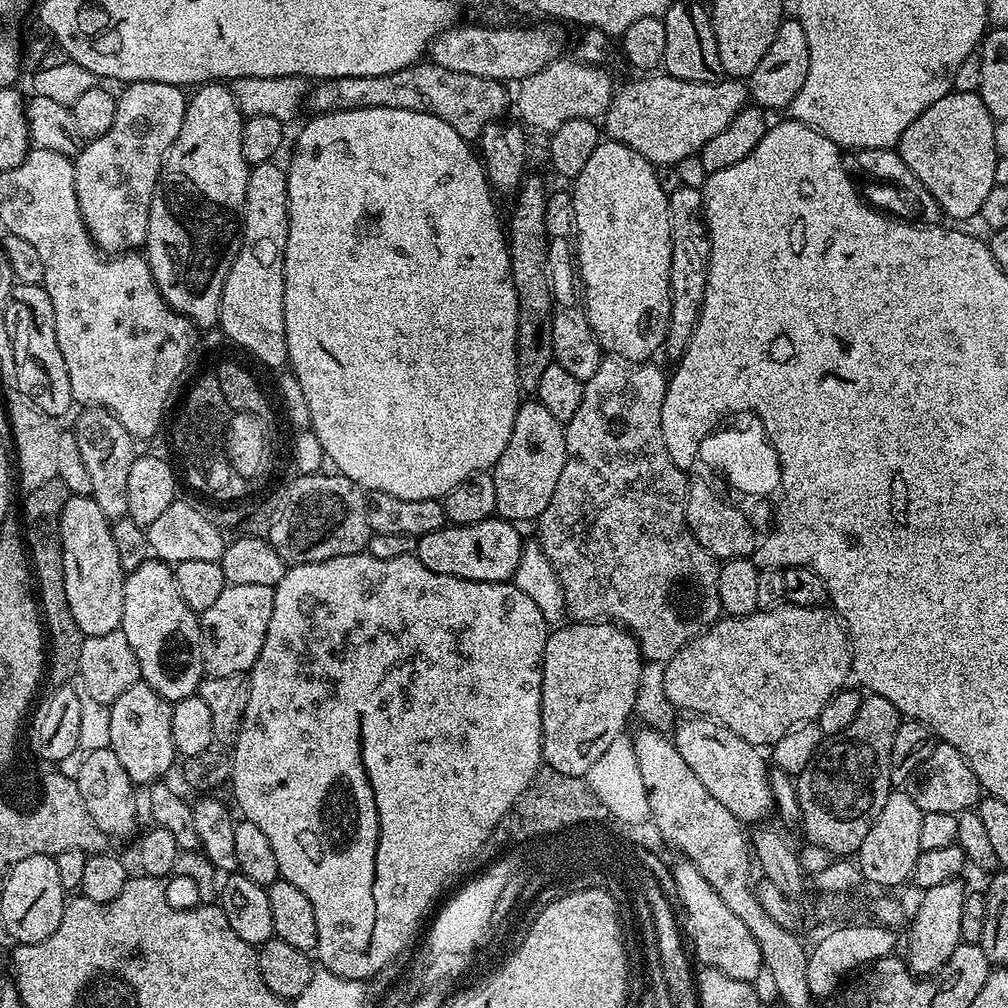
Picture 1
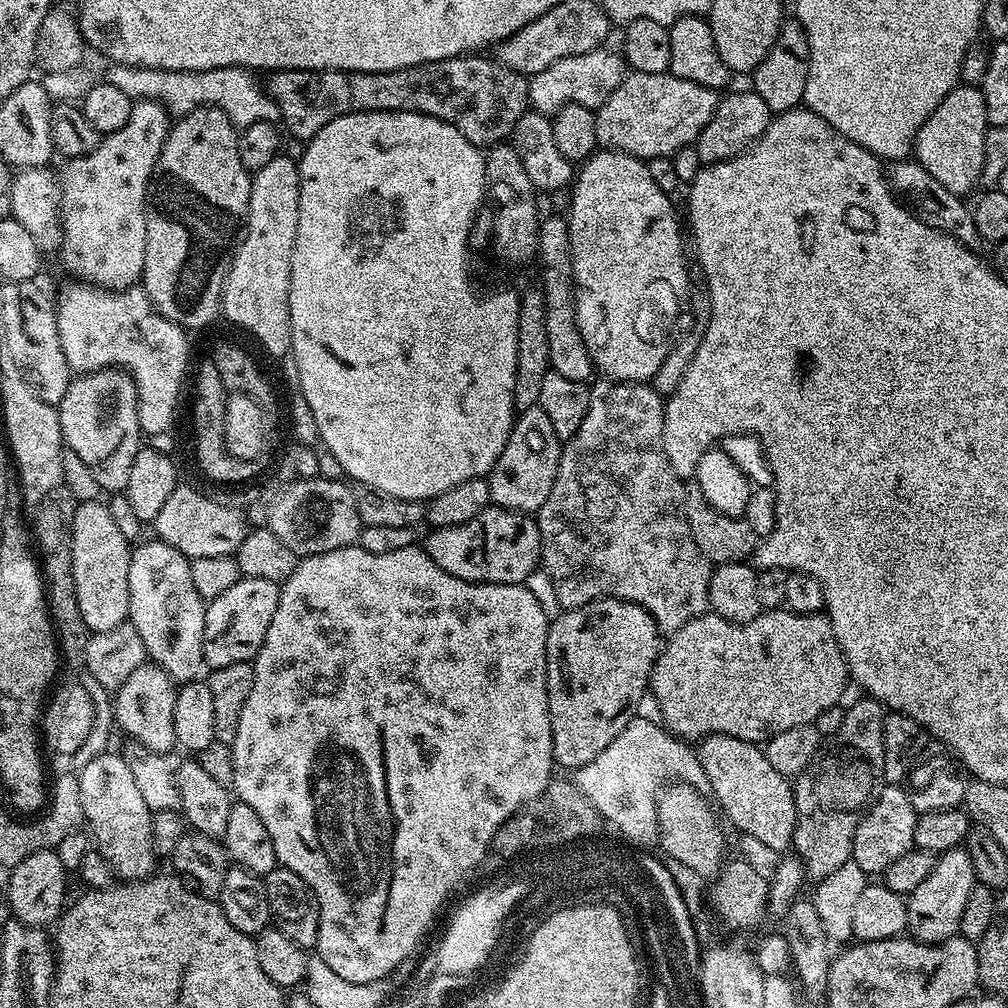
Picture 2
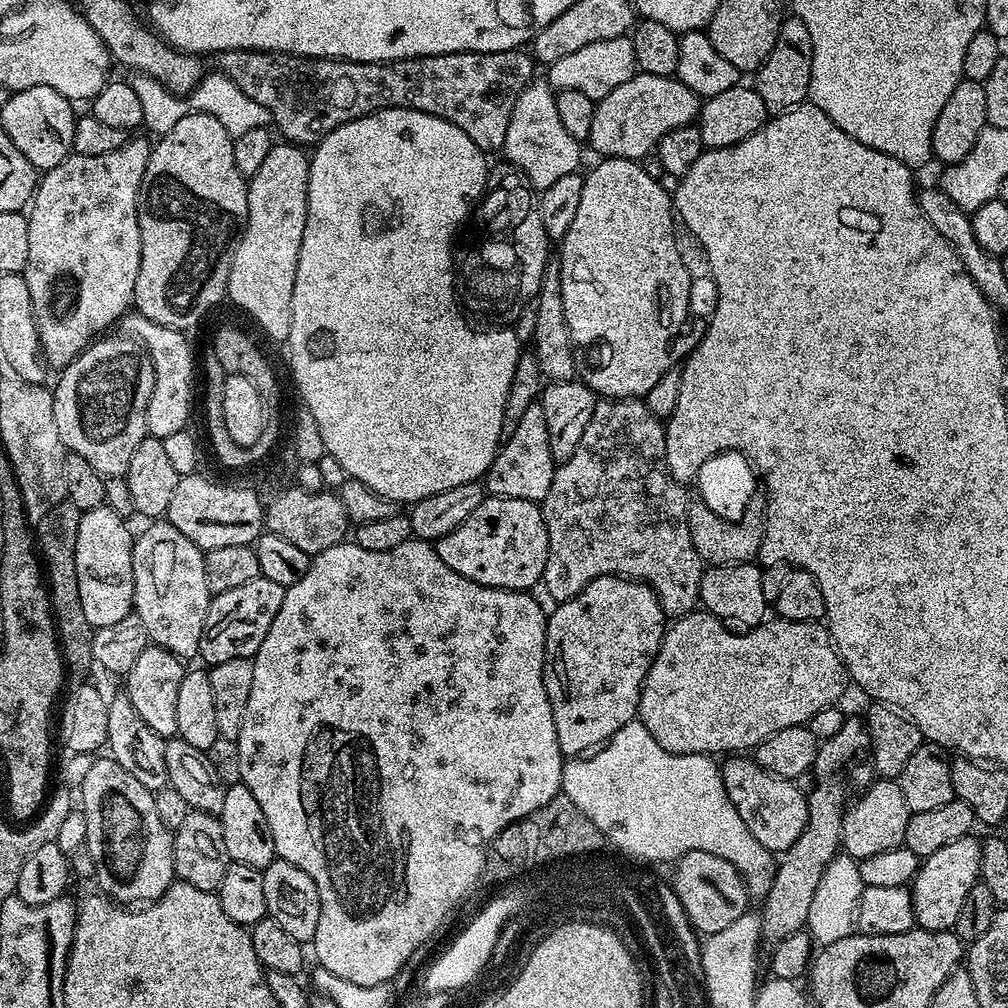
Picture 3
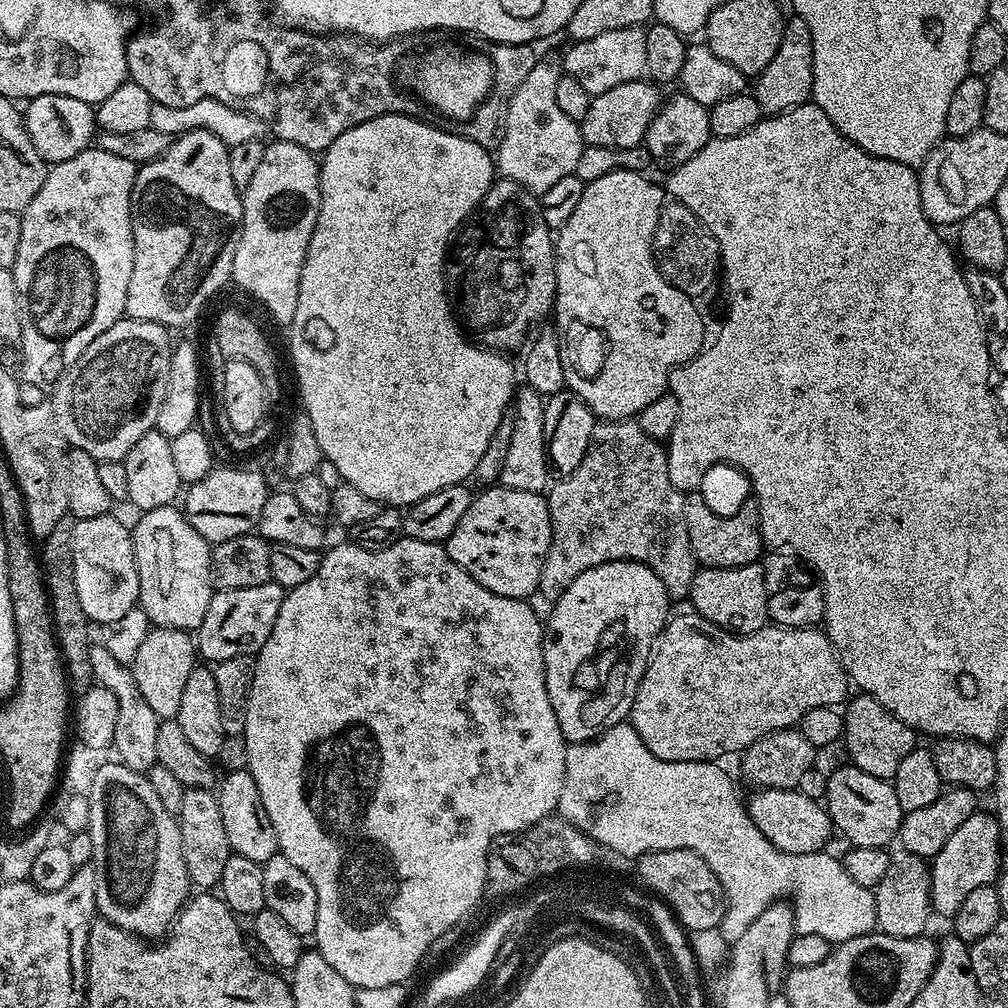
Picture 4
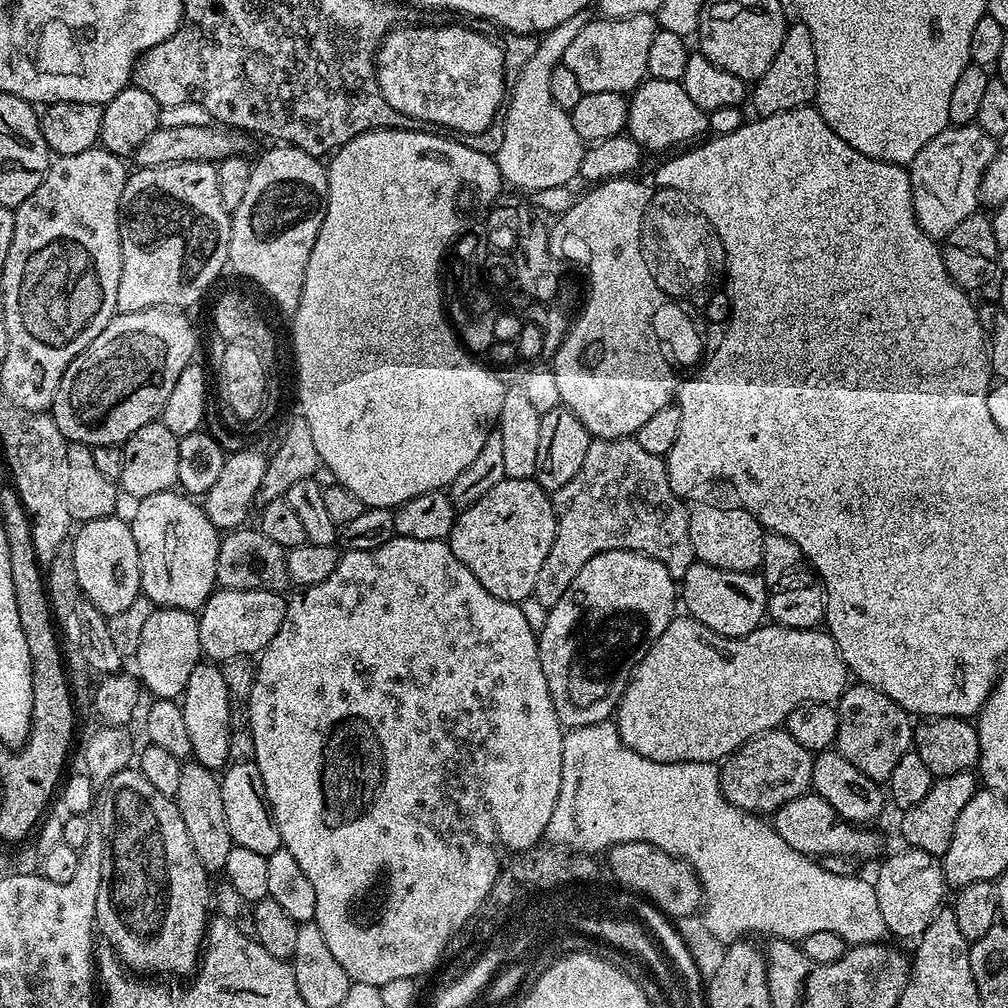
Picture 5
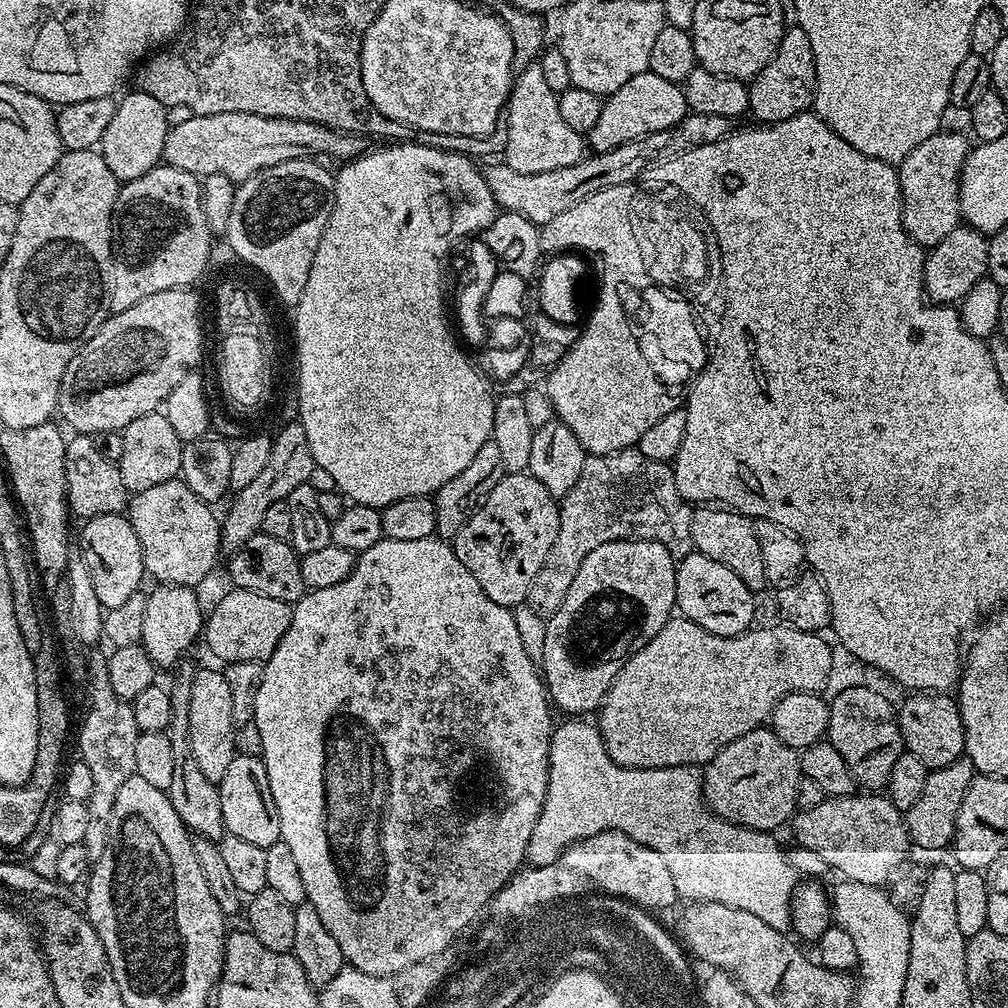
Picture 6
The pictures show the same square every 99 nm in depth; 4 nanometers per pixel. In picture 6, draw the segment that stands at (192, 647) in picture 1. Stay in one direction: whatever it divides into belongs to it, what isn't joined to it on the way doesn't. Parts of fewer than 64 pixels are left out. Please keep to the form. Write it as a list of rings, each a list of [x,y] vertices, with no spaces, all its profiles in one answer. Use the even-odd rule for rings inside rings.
[[[183,479],[167,480],[150,490],[131,497],[126,515],[138,534],[144,551],[144,570],[160,584],[197,586],[212,572],[216,559],[222,556],[220,526],[213,509],[185,486]]]

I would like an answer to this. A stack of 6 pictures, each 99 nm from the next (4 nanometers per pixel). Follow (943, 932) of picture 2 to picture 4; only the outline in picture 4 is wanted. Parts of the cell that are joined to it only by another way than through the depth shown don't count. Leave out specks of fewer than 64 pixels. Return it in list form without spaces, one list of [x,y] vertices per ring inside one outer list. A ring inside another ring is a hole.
[[[977,810],[973,816],[966,818],[958,830],[954,830],[953,836],[946,841],[946,846],[938,850],[936,856],[931,857],[931,884],[930,896],[932,900],[931,911],[938,917],[955,917],[958,906],[978,886],[987,884],[995,885],[997,876],[1002,871],[1000,865],[1000,824],[996,821],[995,815],[984,813],[984,810]]]

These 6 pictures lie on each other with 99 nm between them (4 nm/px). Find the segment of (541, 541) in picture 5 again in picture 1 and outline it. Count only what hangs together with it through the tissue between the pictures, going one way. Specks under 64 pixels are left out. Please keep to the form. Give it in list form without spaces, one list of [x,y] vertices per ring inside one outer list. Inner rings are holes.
[[[499,518],[474,522],[473,524],[449,523],[445,527],[419,537],[414,555],[420,559],[422,566],[426,566],[426,570],[434,570],[434,574],[450,574],[463,580],[477,580],[491,584],[508,582],[515,577],[518,562],[522,558],[522,550],[526,543],[525,537],[520,537],[520,532],[516,528],[519,527],[513,521]]]

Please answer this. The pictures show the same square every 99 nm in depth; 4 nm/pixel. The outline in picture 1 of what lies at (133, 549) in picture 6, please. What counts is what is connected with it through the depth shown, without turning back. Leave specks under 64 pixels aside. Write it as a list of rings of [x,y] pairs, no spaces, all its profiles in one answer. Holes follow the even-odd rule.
[[[69,495],[66,506],[62,506],[60,537],[64,555],[66,602],[70,602],[70,614],[74,614],[78,630],[82,630],[84,637],[117,631],[122,618],[126,574],[118,562],[112,525],[106,514],[102,514],[102,506],[98,506],[91,496]]]

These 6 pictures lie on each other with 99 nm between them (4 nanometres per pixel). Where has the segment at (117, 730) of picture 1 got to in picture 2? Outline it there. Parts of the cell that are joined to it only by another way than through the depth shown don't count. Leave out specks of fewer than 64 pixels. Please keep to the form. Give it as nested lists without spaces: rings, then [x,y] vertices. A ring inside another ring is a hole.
[[[145,662],[142,666],[138,666],[138,670],[134,670],[134,674],[130,674],[130,678],[126,678],[126,682],[122,682],[122,686],[115,689],[112,705],[115,727],[119,731],[121,728],[128,735],[126,737],[129,741],[140,743],[148,751],[170,753],[171,748],[177,747],[174,734],[174,702],[176,701],[177,687],[176,681],[170,678],[170,674],[166,674],[166,670],[162,670],[158,665]]]

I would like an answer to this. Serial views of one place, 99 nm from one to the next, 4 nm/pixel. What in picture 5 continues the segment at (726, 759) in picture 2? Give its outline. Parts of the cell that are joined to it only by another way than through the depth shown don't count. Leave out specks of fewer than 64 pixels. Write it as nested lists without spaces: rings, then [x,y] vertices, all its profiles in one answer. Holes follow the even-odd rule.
[[[805,794],[786,802],[771,817],[770,823],[778,834],[782,834],[786,846],[794,846],[794,850],[813,858],[834,854],[861,858],[870,855],[876,848],[876,836],[868,832],[872,830],[840,819],[834,806],[815,794]]]

